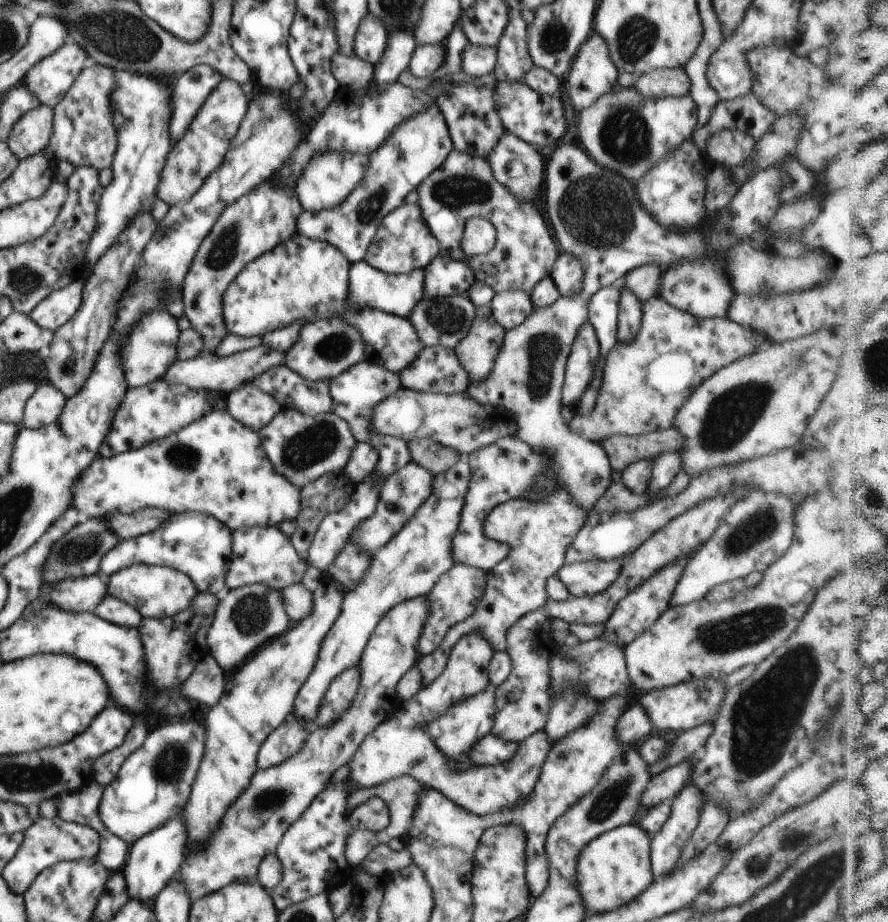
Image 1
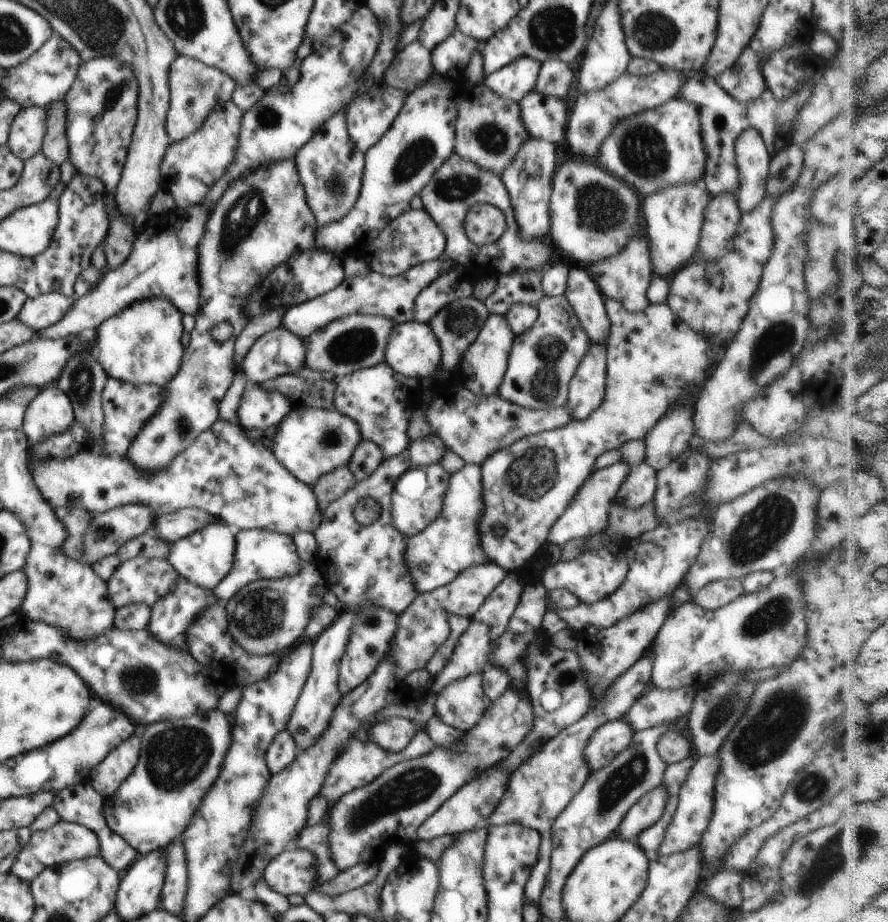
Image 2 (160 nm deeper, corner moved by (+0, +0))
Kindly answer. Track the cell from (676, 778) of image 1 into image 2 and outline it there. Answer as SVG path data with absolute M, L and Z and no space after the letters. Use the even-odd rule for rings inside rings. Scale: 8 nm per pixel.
M663 786L656 787L653 791L644 795L625 815L618 825L616 836L625 841L634 841L637 836L647 828L650 828L661 816L666 806L667 792Z

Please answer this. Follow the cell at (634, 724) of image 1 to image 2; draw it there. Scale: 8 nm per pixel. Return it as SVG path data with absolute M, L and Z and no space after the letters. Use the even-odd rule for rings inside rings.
M623 718L599 726L583 750L590 773L604 768L629 746L632 734L632 728Z

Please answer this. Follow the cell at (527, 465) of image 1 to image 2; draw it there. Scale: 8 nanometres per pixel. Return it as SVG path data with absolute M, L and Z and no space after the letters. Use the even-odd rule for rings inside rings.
M606 298L605 307L611 322L611 333L607 340L607 375L602 404L587 419L578 422L570 420L563 427L517 440L510 448L496 451L494 456L490 455L480 465L485 507L479 522L481 544L478 547L483 548L492 563L507 572L524 568L528 561L540 554L544 544L548 542L552 526L564 514L566 506L572 502L572 496L580 490L589 477L588 474L593 472L592 468L599 456L606 451L619 449L632 439L644 439L658 420L667 415L668 408L678 398L686 398L692 392L698 392L698 386L706 382L712 364L716 364L716 360L720 358L720 350L712 352L704 336L692 332L684 321L680 322L667 304L649 303L642 312L635 313L628 312L617 300ZM548 474L554 478L548 480ZM536 476L544 476L541 483ZM536 482L538 485L534 487ZM522 488L528 488L526 494L522 492ZM498 524L504 524L505 533L494 534L495 530L492 528Z

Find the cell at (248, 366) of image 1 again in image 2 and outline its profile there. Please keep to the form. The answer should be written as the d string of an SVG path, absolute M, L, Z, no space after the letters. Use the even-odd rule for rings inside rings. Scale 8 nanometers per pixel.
M278 327L265 332L248 351L242 361L242 370L251 385L299 371L305 366L307 344L305 339Z

